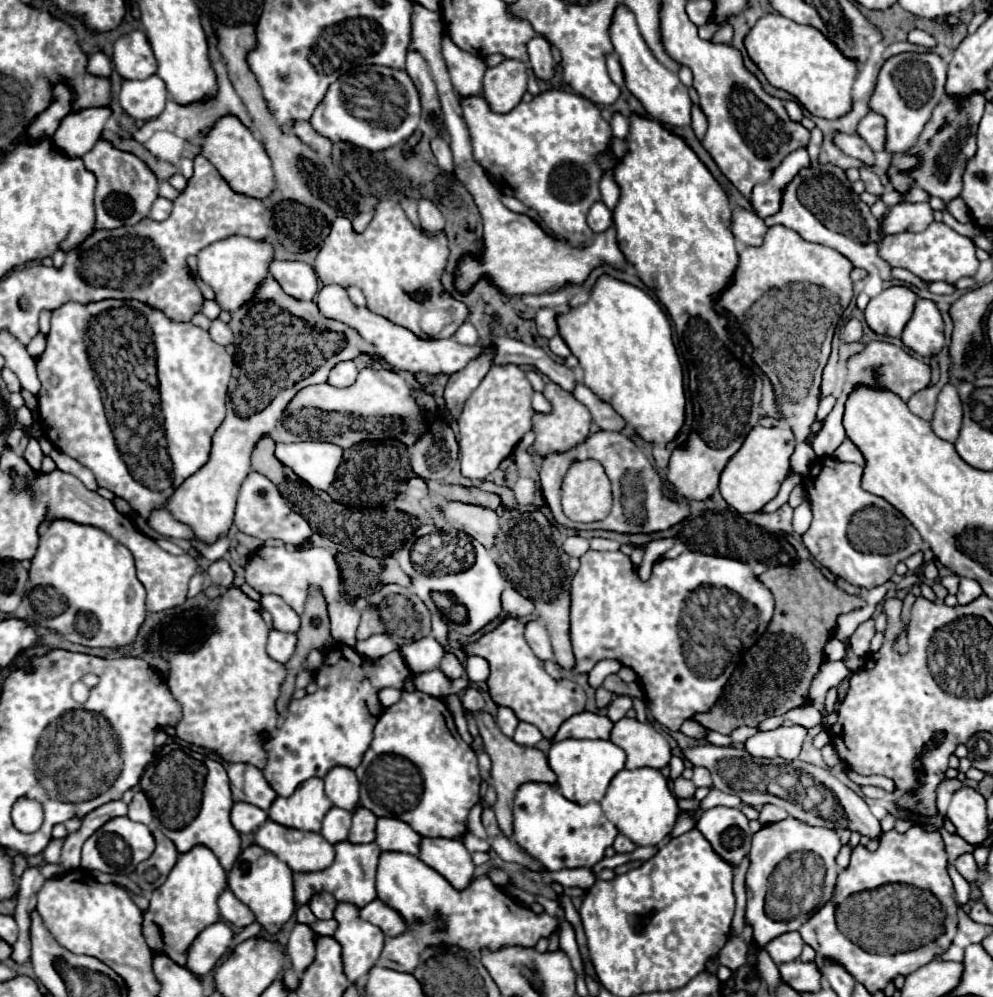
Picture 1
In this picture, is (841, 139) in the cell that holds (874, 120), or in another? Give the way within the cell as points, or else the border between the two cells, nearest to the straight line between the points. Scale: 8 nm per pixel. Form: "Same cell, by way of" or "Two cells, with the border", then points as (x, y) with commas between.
Two cells, with the border (857, 135), (860, 136), (860, 138), (863, 138), (863, 141), (866, 141), (867, 145), (870, 146), (870, 148), (875, 152), (875, 166)

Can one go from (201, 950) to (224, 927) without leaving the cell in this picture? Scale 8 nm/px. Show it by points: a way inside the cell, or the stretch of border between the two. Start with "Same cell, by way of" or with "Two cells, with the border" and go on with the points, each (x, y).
Same cell, by way of (211, 938)

